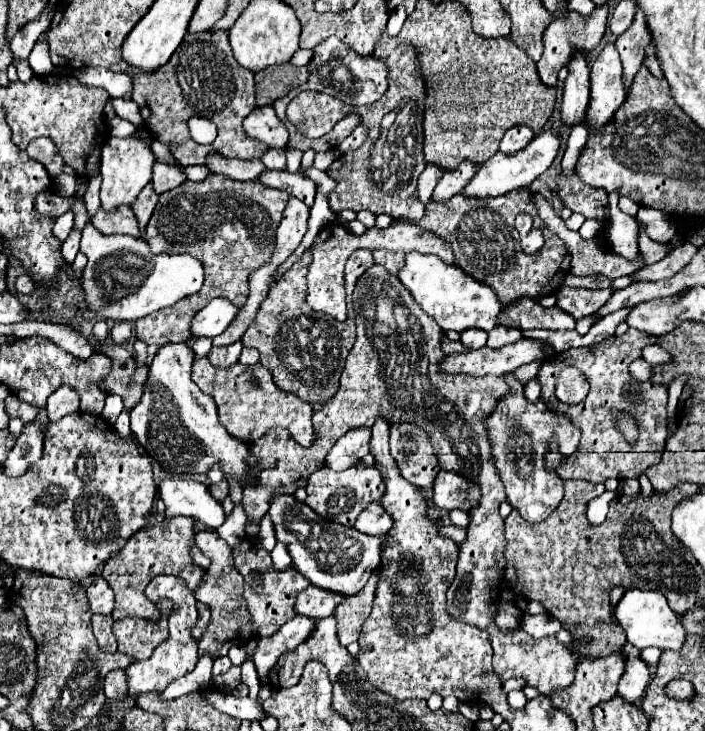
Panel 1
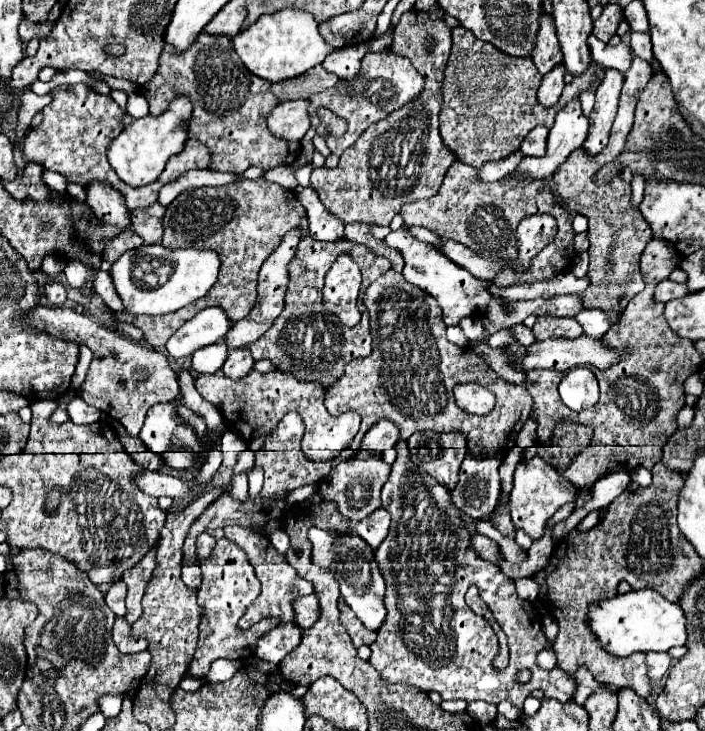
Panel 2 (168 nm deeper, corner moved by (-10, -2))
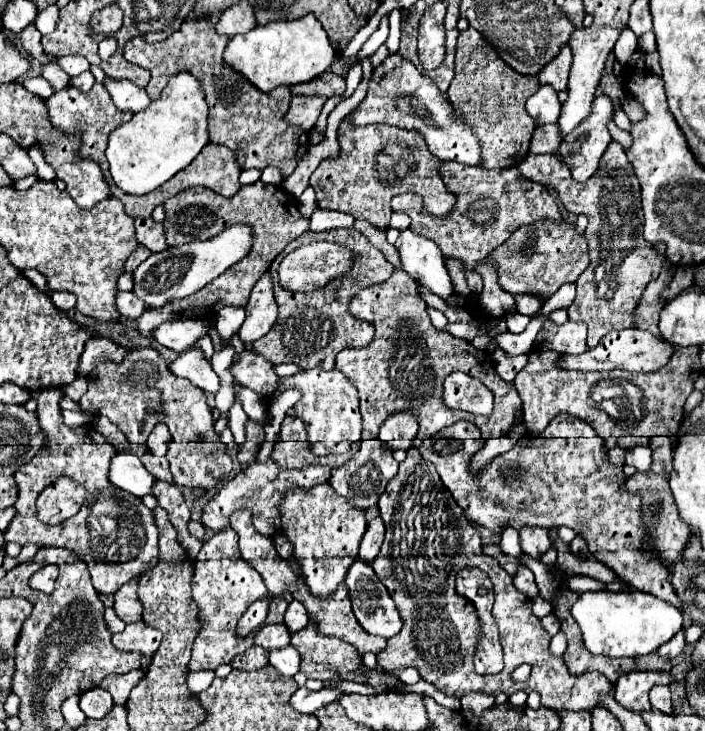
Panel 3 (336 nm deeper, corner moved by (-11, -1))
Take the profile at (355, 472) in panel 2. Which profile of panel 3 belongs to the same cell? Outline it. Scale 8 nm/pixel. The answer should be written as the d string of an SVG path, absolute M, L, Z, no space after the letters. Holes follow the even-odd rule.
M363 440L359 452L341 468L333 468L331 480L329 484L335 488L335 492L339 492L341 496L345 496L347 500L351 500L351 504L355 504L355 508L373 508L377 506L379 496L383 494L387 482L397 474L397 462L391 454L391 450L383 448L379 440Z

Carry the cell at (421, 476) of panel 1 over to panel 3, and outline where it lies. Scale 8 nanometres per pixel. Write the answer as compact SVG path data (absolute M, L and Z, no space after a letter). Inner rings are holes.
M457 424L437 432L435 436L425 438L419 452L437 468L443 484L471 522L495 532L501 532L503 524L511 524L513 528L523 524L545 528L567 526L587 540L591 554L599 556L601 552L609 552L609 562L603 564L615 570L619 578L641 592L649 592L681 608L669 580L669 570L663 568L655 556L639 550L645 530L641 520L641 500L627 492L623 468L607 464L603 438L563 440L523 436L513 450L497 456L479 478L473 478L467 464L469 458L483 448L485 440L469 434L465 440L457 438Z

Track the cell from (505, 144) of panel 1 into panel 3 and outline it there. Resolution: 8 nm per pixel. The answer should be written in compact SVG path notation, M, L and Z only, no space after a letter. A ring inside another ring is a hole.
M545 124L539 126L531 138L531 146L529 152L533 154L551 154L555 152L555 148L559 146L559 128L557 124Z

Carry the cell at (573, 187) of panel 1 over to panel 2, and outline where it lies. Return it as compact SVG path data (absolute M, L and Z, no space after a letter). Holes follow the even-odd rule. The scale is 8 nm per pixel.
M634 57L632 67L624 75L620 107L606 149L602 149L602 153L598 153L596 157L588 157L588 153L580 147L574 153L570 153L570 157L552 175L556 191L560 193L566 207L574 213L582 213L584 217L588 217L590 265L586 277L590 279L590 287L584 293L578 293L578 299L582 301L584 309L602 309L608 315L610 323L616 323L622 311L626 309L628 301L644 289L644 279L638 261L644 247L650 243L652 233L640 211L630 201L630 183L626 183L618 175L614 177L614 181L608 181L606 185L598 185L594 181L594 175L600 171L600 167L614 163L618 155L624 151L624 143L628 139L634 121L634 105L638 101L638 93L646 87L650 77L652 77L650 63L640 57Z

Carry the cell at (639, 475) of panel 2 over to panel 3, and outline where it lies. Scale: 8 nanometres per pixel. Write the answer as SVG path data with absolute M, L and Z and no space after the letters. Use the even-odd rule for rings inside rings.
M635 446L635 448L627 450L625 464L633 466L637 472L647 472L651 468L651 448Z

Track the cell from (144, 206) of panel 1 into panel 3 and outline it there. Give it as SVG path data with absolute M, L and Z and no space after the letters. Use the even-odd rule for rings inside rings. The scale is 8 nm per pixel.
M135 218L135 232L137 232L137 242L147 246L151 252L161 252L167 248L161 222L153 218Z

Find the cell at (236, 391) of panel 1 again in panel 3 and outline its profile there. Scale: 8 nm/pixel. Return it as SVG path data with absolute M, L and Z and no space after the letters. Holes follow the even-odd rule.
M303 370L295 376L281 378L277 390L265 398L265 404L271 406L275 398L279 398L285 390L295 388L301 392L299 402L289 410L293 416L301 418L307 426L307 442L311 452L317 456L327 454L343 454L349 452L353 442L361 440L361 416L359 416L359 398L355 386L339 372L339 370Z

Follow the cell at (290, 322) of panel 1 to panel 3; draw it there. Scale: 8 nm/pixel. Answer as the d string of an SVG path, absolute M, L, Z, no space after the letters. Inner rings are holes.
M339 228L339 230L325 232L309 230L301 238L293 240L271 263L271 276L277 274L280 262L289 252L293 252L305 244L313 244L313 242L335 242L335 244L343 244L345 248L349 248L353 253L351 272L329 282L323 288L313 290L313 292L285 290L277 282L277 278L273 278L275 280L273 292L275 292L275 300L279 306L279 318L277 318L275 326L269 330L269 334L265 334L263 338L259 338L257 342L251 344L251 350L261 354L263 358L267 358L271 364L293 362L301 370L311 370L311 368L331 370L335 366L335 356L339 350L365 348L367 344L371 344L371 340L375 336L375 330L371 328L371 324L367 324L363 320L355 320L351 316L349 302L359 290L379 284L379 282L385 282L393 274L395 268L385 260L385 256L361 232L353 232L353 228Z

